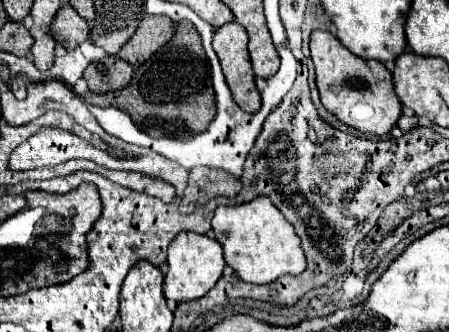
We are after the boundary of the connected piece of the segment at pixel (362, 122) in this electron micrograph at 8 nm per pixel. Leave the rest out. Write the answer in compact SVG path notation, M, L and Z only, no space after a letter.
M314 31L310 39L310 55L316 67L316 85L324 107L342 123L372 135L386 135L402 115L402 103L392 85L392 73L374 61L352 55L332 33Z

